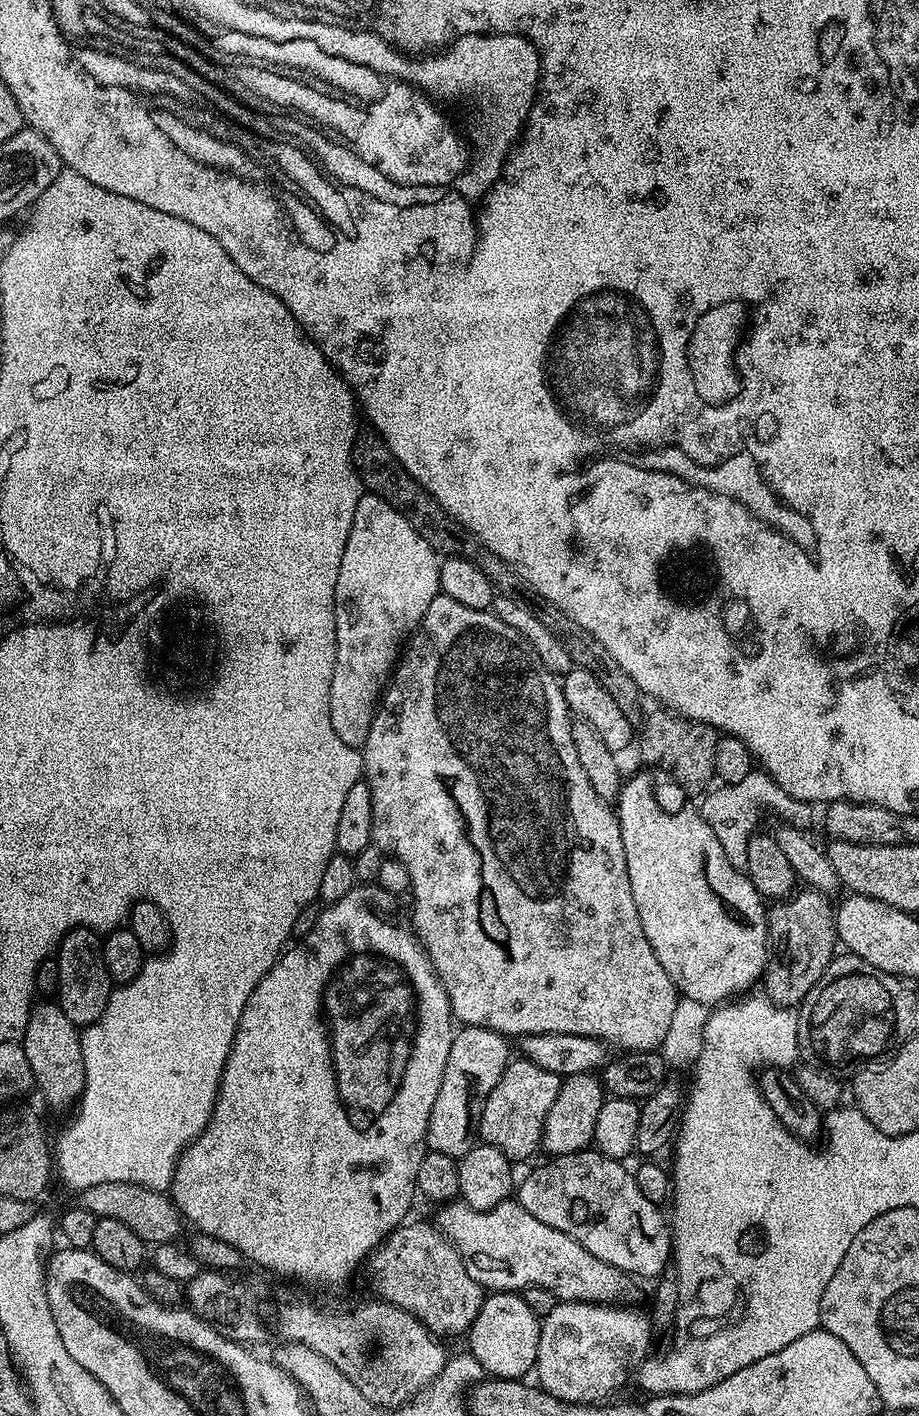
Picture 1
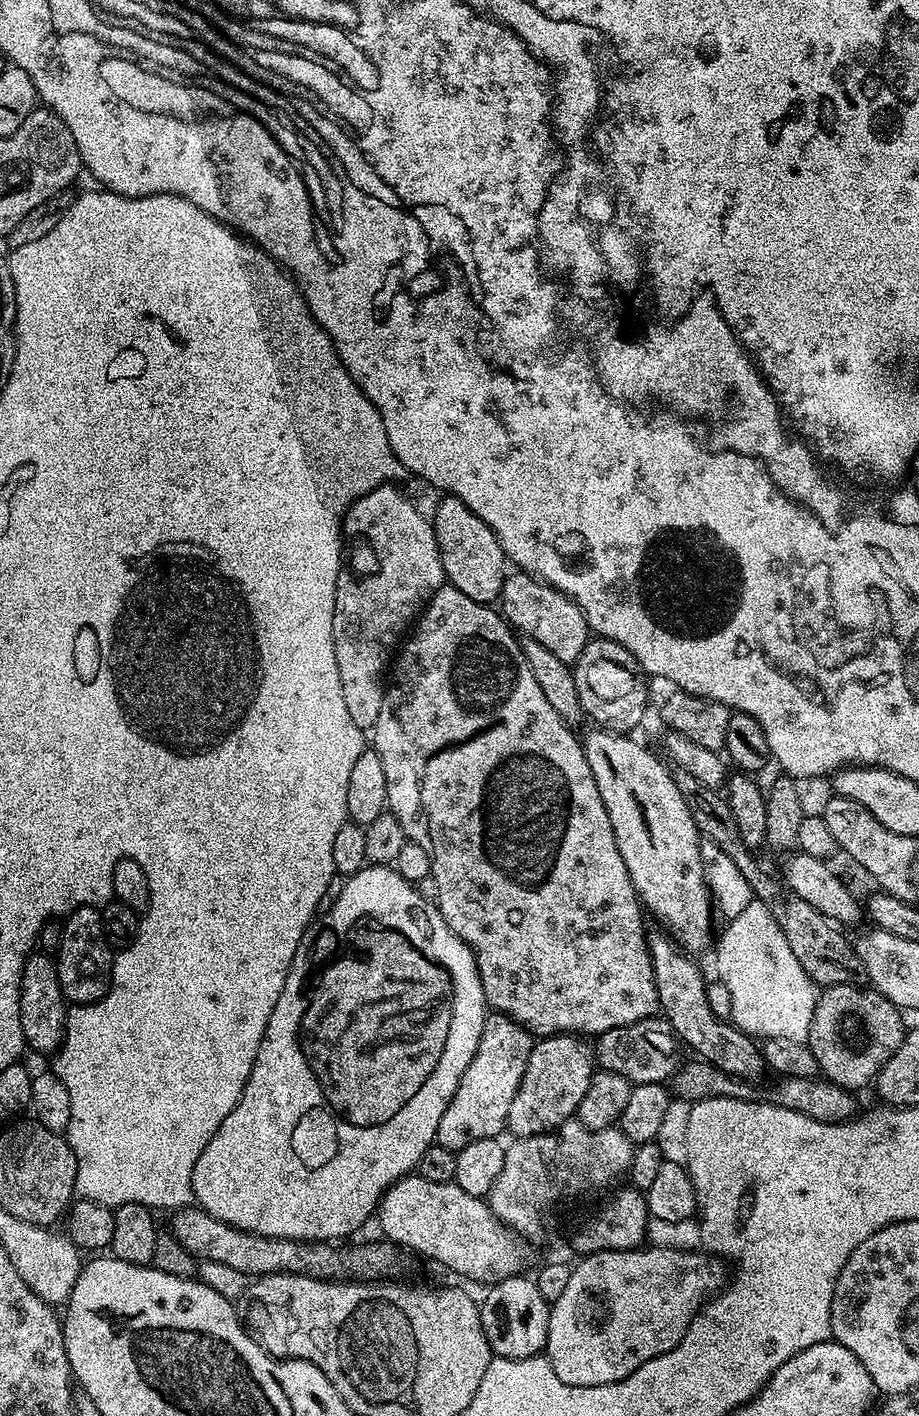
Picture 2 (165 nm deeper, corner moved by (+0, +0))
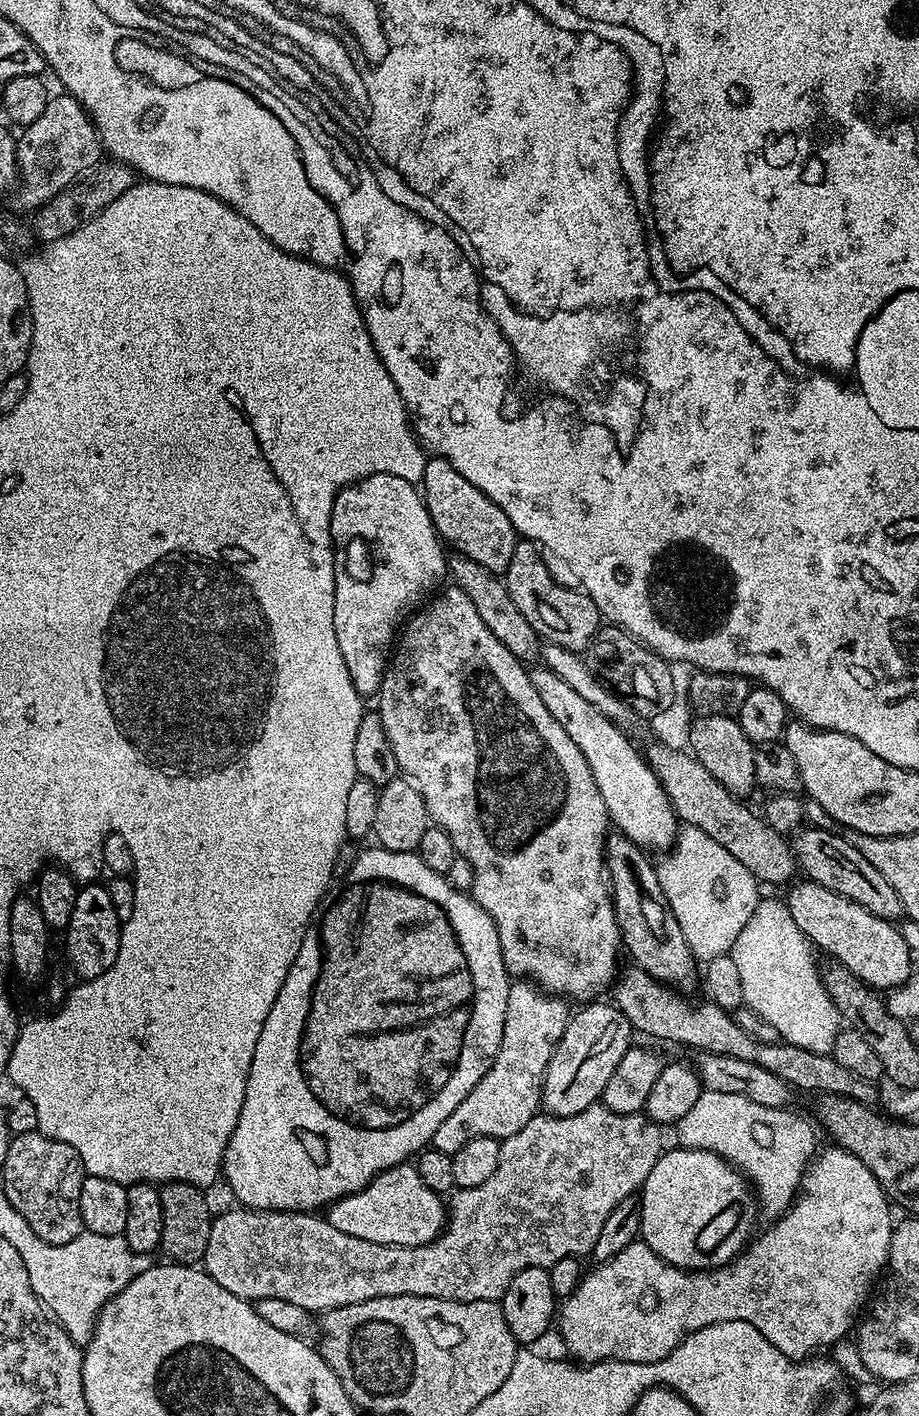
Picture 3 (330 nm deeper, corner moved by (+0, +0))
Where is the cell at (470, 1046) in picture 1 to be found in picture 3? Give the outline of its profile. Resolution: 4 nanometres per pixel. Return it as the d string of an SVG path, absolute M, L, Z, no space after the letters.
M520 978L509 983L506 998L506 1026L502 1026L502 1046L498 1046L498 1054L490 1070L486 1070L486 1074L478 1082L478 1086L474 1086L474 1090L470 1090L470 1094L466 1094L466 1098L458 1102L458 1110L454 1110L454 1114L450 1114L450 1118L446 1118L446 1122L442 1122L438 1130L434 1130L431 1147L451 1154L462 1150L462 1146L466 1146L470 1138L489 1136L502 1141L507 1136L518 1134L522 1126L526 1126L526 1122L536 1117L542 1108L540 1087L544 1081L546 1066L552 1057L552 1049L558 1046L568 1025L570 1008L567 1006L569 1007L561 997L541 990L535 983L527 979Z

